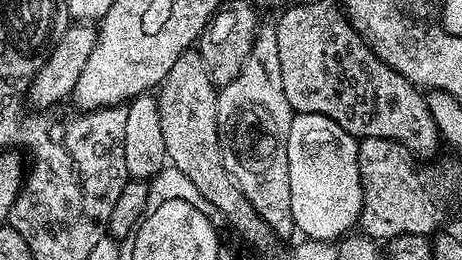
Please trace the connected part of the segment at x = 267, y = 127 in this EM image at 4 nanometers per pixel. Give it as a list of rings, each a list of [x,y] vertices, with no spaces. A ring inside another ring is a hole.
[[[258,25],[239,76],[218,89],[217,135],[223,168],[227,168],[242,196],[251,202],[251,208],[263,216],[263,224],[270,226],[281,240],[297,230],[295,216],[291,216],[291,176],[287,168],[287,136],[294,113],[283,92],[276,25]]]

